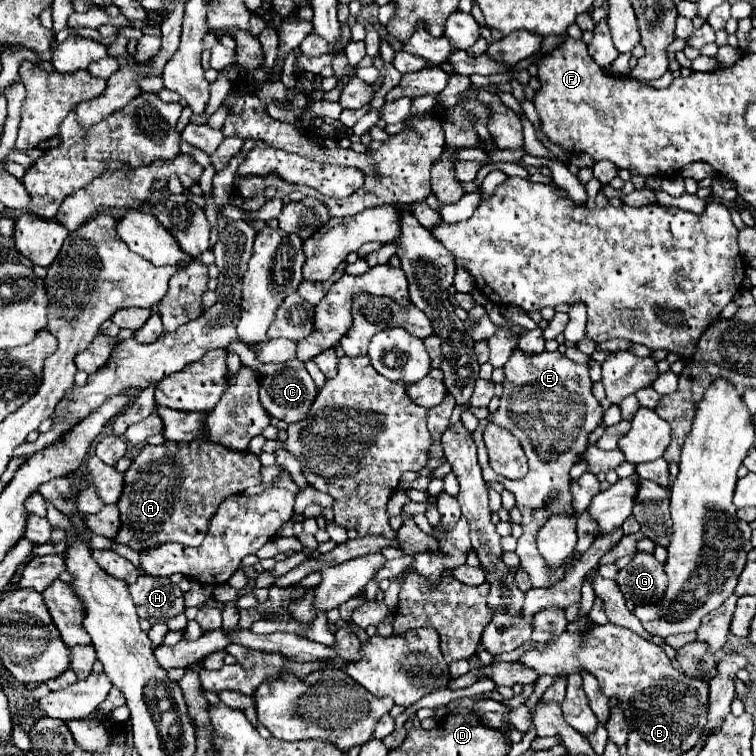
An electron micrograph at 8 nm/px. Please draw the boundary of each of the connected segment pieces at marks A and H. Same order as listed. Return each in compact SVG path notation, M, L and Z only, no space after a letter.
M165 440L161 446L145 446L123 478L125 486L117 502L121 528L113 538L115 544L125 544L135 552L167 542L201 546L217 506L227 496L243 494L249 486L261 484L261 462L249 450L233 452L205 440L183 444Z
M139 576L139 580L127 588L137 606L139 618L149 624L169 622L173 616L185 612L183 592L169 578Z

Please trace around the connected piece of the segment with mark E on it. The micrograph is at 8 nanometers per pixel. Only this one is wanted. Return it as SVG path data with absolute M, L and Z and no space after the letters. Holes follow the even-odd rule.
M515 350L509 358L509 362L503 366L505 382L503 382L503 396L497 412L487 416L489 422L495 422L507 430L513 430L513 436L519 438L527 460L529 460L529 472L523 480L505 480L503 476L495 474L487 462L487 450L483 444L483 430L487 426L477 426L473 432L473 442L477 444L477 456L481 464L483 478L487 484L501 482L507 490L511 490L517 498L517 508L523 514L523 536L517 544L517 554L521 558L521 568L529 572L533 588L551 588L565 576L565 568L577 560L577 552L561 566L561 568L549 568L545 564L545 558L539 554L535 546L535 536L539 528L545 524L549 516L567 514L573 516L573 496L571 496L571 478L569 470L573 464L581 460L581 452L587 448L589 434L601 424L603 408L599 400L591 392L591 378L589 378L589 366L587 364L575 364L569 358L561 356L559 351L549 352L544 350L541 354L523 354L521 350ZM559 492L559 500L545 502L547 494Z

